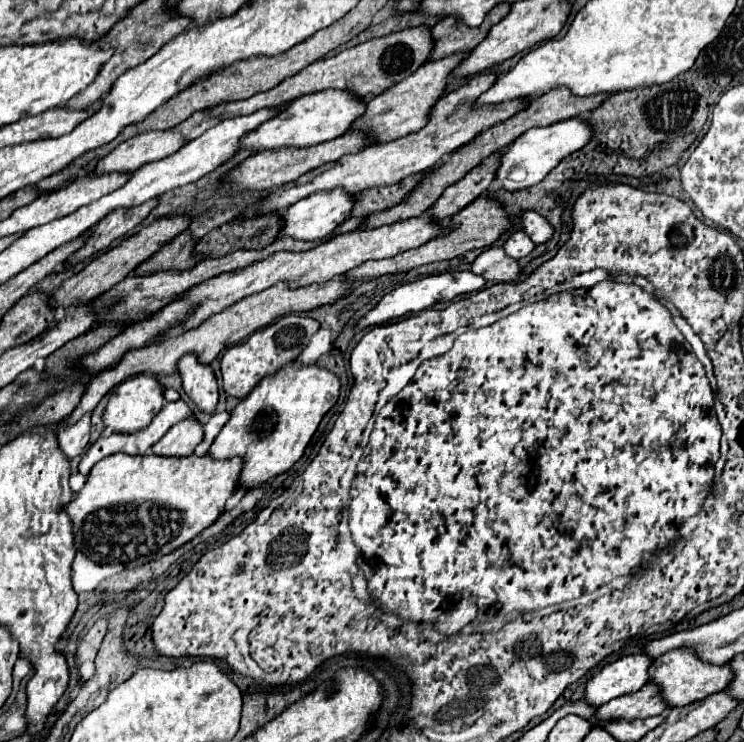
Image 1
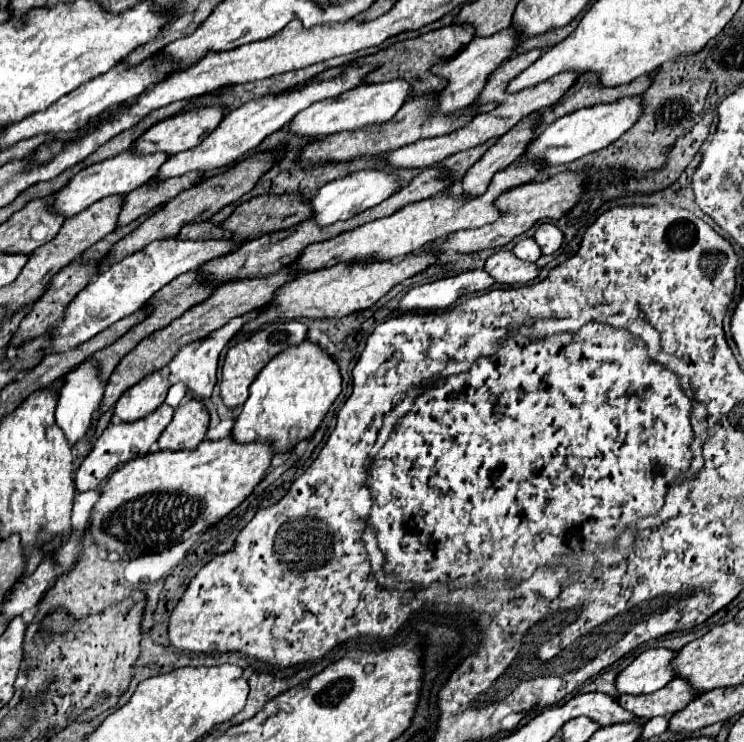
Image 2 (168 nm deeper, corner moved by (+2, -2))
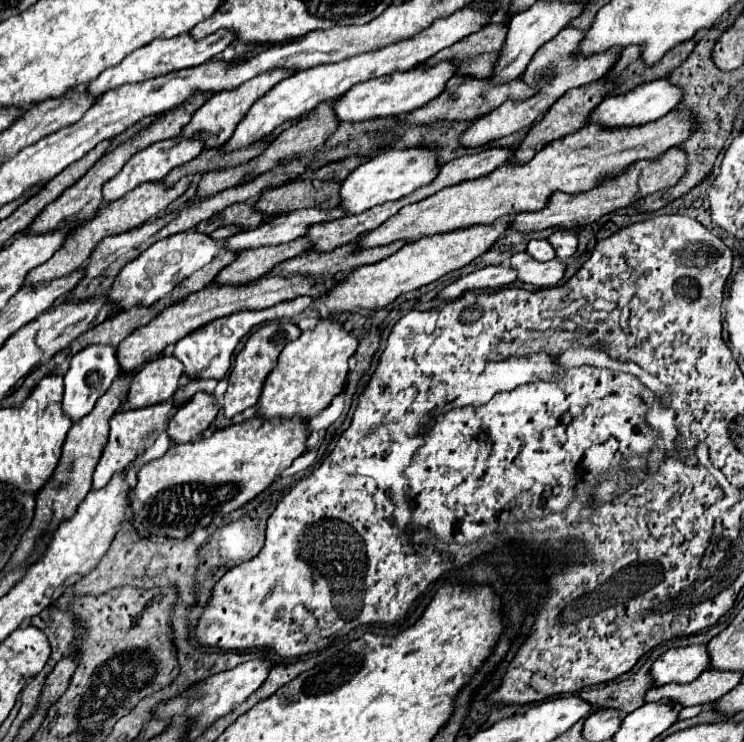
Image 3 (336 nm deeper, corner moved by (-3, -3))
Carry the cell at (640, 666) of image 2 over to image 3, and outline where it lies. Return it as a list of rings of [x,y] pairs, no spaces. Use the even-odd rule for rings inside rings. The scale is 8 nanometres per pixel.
[[[687,645],[665,651],[651,667],[655,685],[689,683],[709,667],[707,645]]]

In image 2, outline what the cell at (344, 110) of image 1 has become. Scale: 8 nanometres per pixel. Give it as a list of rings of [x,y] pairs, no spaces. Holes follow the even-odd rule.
[[[394,80],[394,82],[384,82],[384,84],[360,84],[336,98],[314,102],[306,110],[298,112],[290,122],[290,130],[298,136],[318,138],[318,136],[330,136],[342,130],[354,132],[368,126],[386,124],[400,110],[408,94],[410,94],[410,84],[406,84],[404,80]]]

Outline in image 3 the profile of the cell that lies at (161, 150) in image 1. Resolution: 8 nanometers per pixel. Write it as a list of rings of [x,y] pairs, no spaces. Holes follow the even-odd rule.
[[[271,69],[269,73],[261,73],[261,77],[253,77],[249,81],[245,81],[245,85],[239,85],[237,89],[231,91],[219,91],[215,93],[191,119],[191,123],[181,131],[181,137],[201,137],[205,141],[205,147],[217,147],[223,145],[225,141],[231,139],[231,135],[235,133],[239,121],[247,115],[247,111],[251,109],[251,105],[261,99],[269,89],[273,89],[279,81],[283,81],[285,77],[289,77],[291,71],[289,69]]]

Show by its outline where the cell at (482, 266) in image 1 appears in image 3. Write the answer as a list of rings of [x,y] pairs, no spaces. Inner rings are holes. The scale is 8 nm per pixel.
[[[517,253],[511,257],[511,267],[517,271],[519,281],[545,289],[545,287],[555,287],[563,279],[567,263],[557,257],[541,263],[535,261],[529,253]]]

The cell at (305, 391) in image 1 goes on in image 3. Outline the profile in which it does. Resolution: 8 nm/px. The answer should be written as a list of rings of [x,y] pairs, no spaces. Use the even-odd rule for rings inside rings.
[[[337,317],[319,319],[309,331],[303,331],[295,341],[285,345],[279,355],[277,367],[269,373],[263,393],[259,397],[259,415],[269,417],[315,417],[325,409],[335,395],[343,391],[347,379],[347,361],[357,349],[357,337],[343,329],[343,321]]]

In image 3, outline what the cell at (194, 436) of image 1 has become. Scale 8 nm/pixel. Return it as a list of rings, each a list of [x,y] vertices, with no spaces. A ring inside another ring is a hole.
[[[199,391],[169,419],[167,435],[177,443],[187,443],[205,431],[219,411],[219,403],[211,393]]]

